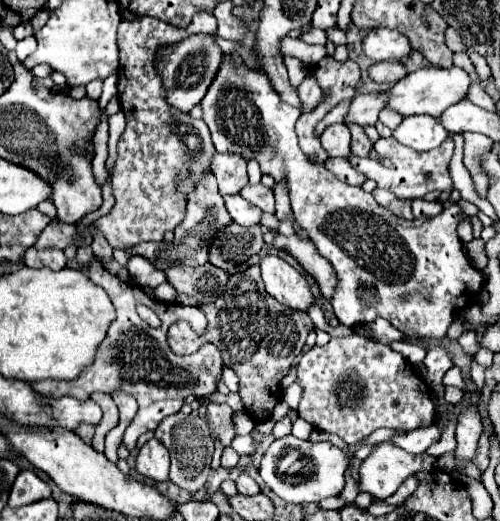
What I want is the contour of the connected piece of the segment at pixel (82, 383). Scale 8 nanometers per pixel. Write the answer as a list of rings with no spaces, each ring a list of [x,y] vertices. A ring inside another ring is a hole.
[[[93,255],[91,263],[87,267],[87,273],[93,283],[97,283],[99,287],[103,287],[109,293],[109,297],[117,309],[117,317],[109,325],[105,339],[97,347],[95,361],[91,365],[87,365],[79,373],[77,379],[73,379],[73,381],[37,381],[31,387],[37,395],[41,395],[45,399],[59,399],[59,397],[69,395],[79,401],[87,401],[87,397],[95,391],[109,393],[109,395],[113,395],[115,391],[123,391],[123,393],[133,395],[139,403],[139,411],[133,417],[133,421],[127,427],[123,441],[121,441],[129,451],[133,451],[137,439],[145,431],[155,431],[165,415],[181,411],[181,407],[189,395],[203,397],[203,395],[215,391],[215,383],[221,377],[223,359],[221,359],[221,353],[217,351],[217,347],[211,347],[211,343],[207,343],[207,347],[199,347],[199,351],[191,353],[191,355],[175,355],[171,351],[171,347],[167,347],[167,329],[177,321],[187,321],[195,331],[205,331],[205,315],[199,311],[199,307],[187,307],[187,305],[177,305],[177,303],[165,305],[161,301],[151,299],[131,279],[127,267],[119,265],[115,259],[103,261],[101,257]],[[141,303],[151,307],[157,313],[157,317],[161,319],[161,327],[153,329],[137,315],[137,305],[141,305]]]

